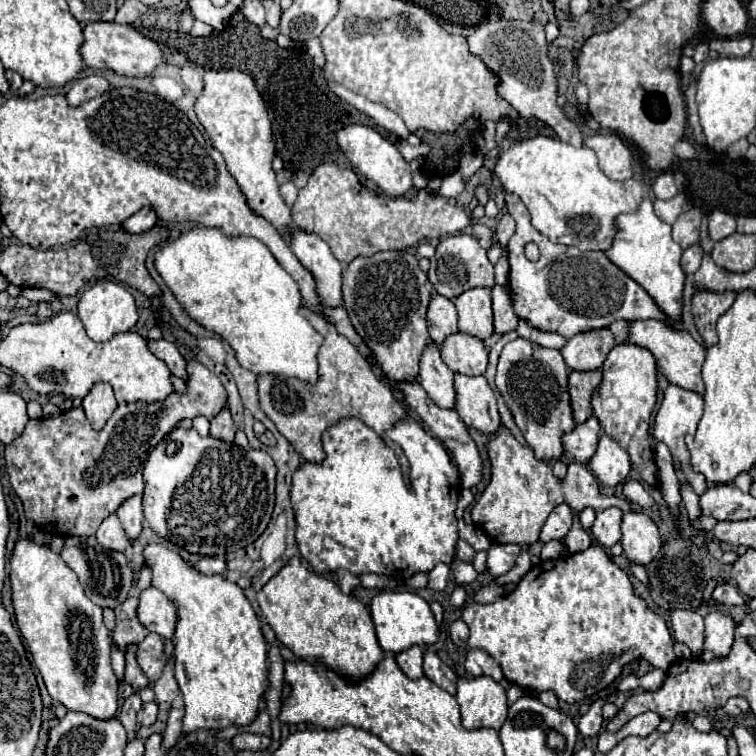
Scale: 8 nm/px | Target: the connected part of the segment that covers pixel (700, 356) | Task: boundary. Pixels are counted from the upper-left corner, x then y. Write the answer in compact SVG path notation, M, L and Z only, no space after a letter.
M657 319L631 321L627 341L649 349L653 353L653 357L657 359L657 367L661 369L661 373L667 377L669 383L703 395L705 387L703 387L703 379L701 379L701 365L705 361L705 347L701 349L701 345L687 331L671 327L665 321L657 321Z

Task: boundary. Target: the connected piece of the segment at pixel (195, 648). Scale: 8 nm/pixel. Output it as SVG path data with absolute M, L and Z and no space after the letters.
M161 543L145 545L145 565L151 569L151 585L163 591L177 607L177 623L173 635L173 659L175 659L175 679L185 699L183 735L199 729L219 731L221 727L243 727L251 723L259 711L261 697L267 691L267 643L261 633L261 623L247 601L245 593L237 583L227 581L223 575L201 575L189 561L185 561L177 551L167 549Z

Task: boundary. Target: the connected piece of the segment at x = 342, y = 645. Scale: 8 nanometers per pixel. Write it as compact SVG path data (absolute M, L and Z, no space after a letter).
M291 557L283 569L257 593L261 615L277 639L299 659L321 661L325 667L349 677L363 679L385 657L375 641L369 609L351 595L345 595L331 579L313 573L299 557Z

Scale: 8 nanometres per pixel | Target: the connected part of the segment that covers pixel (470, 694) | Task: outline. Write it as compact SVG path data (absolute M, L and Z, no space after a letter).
M487 675L459 679L455 699L461 707L461 723L465 729L491 727L499 731L507 719L509 705L505 689Z

